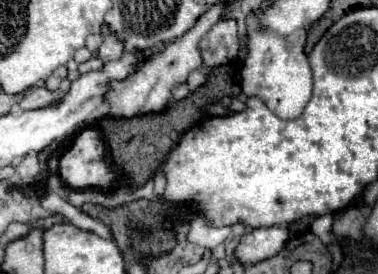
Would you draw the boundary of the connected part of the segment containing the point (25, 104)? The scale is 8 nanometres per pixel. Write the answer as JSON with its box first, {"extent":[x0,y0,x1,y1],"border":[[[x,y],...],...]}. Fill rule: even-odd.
{"extent":[20,87,60,109],"border":[[[34,87],[28,93],[24,93],[20,107],[22,109],[42,109],[44,105],[56,105],[58,101],[60,101],[58,93],[52,93],[46,87]]]}

